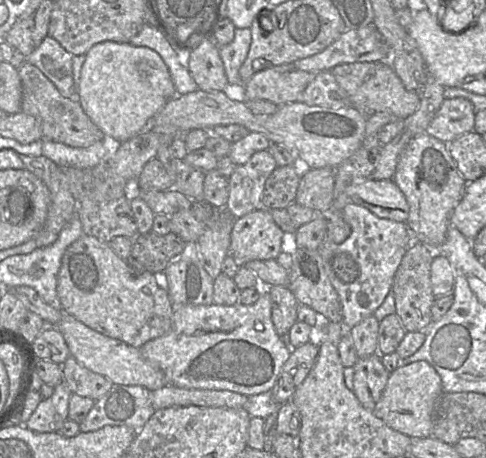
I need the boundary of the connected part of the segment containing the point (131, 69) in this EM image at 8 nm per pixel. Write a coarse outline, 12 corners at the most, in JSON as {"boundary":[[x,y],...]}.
{"boundary":[[150,48],[85,54],[77,99],[113,144],[176,95]]}

